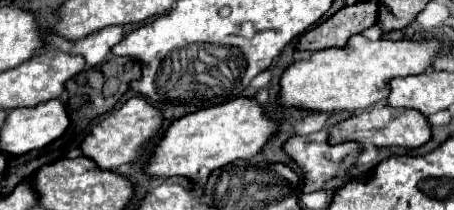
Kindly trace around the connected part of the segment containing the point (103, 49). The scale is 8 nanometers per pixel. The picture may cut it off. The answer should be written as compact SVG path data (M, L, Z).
M107 27L97 31L81 41L75 41L71 47L71 55L81 55L87 63L87 69L99 65L107 59L111 49L123 39L123 27Z

